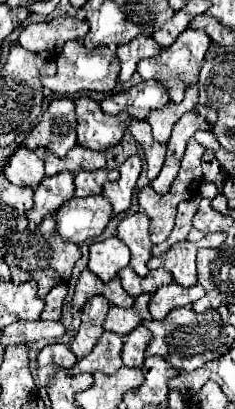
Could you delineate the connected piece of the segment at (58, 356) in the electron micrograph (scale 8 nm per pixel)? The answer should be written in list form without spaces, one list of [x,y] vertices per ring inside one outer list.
[[[57,343],[57,345],[47,345],[47,347],[39,353],[37,363],[39,363],[41,367],[43,367],[43,365],[59,365],[59,367],[69,369],[69,367],[73,367],[73,365],[77,363],[77,359],[75,359],[73,351],[71,351],[67,345]]]

